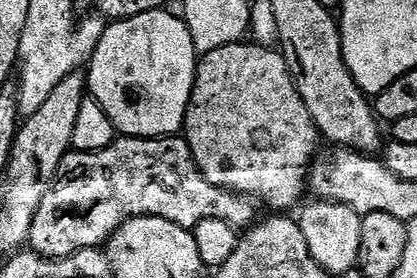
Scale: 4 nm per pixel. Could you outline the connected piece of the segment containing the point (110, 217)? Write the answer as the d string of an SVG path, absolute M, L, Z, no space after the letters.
M117 136L102 151L78 153L69 151L62 159L55 182L46 191L46 199L38 203L34 223L30 227L28 245L39 257L69 257L83 249L100 249L132 217L157 217L173 221L178 227L193 230L202 219L222 219L237 231L247 231L257 224L257 202L244 193L232 193L214 187L198 167L183 136L125 137Z

